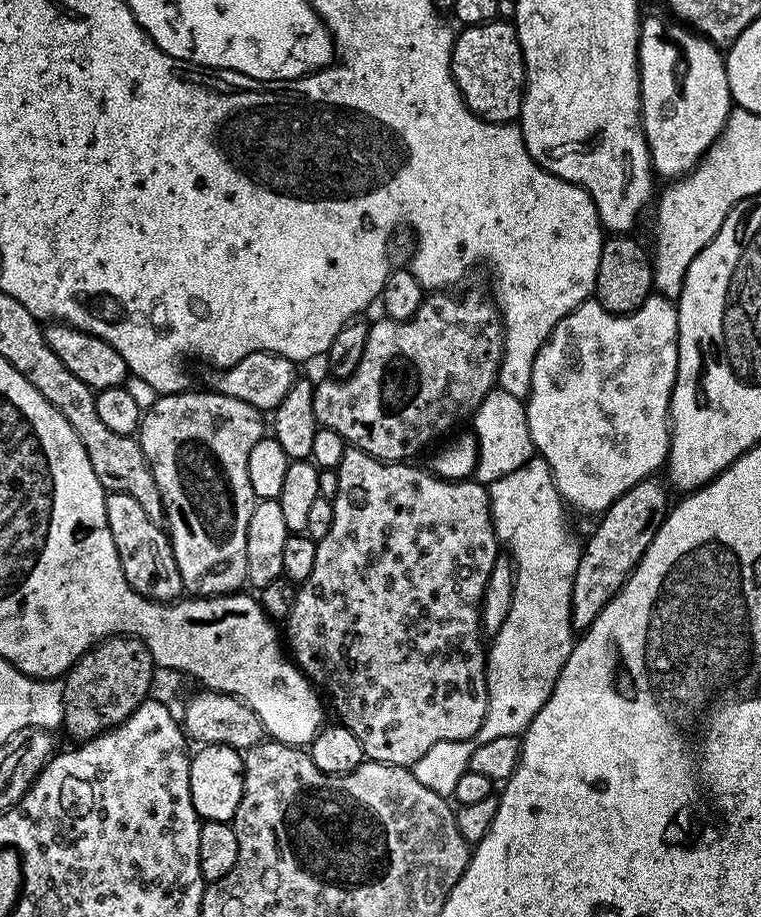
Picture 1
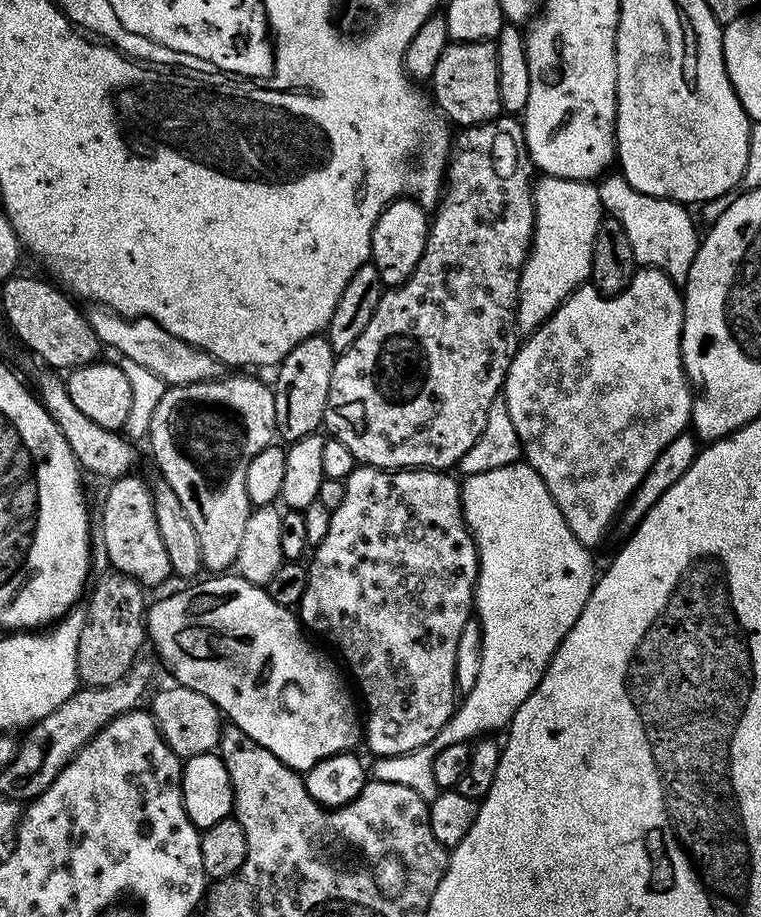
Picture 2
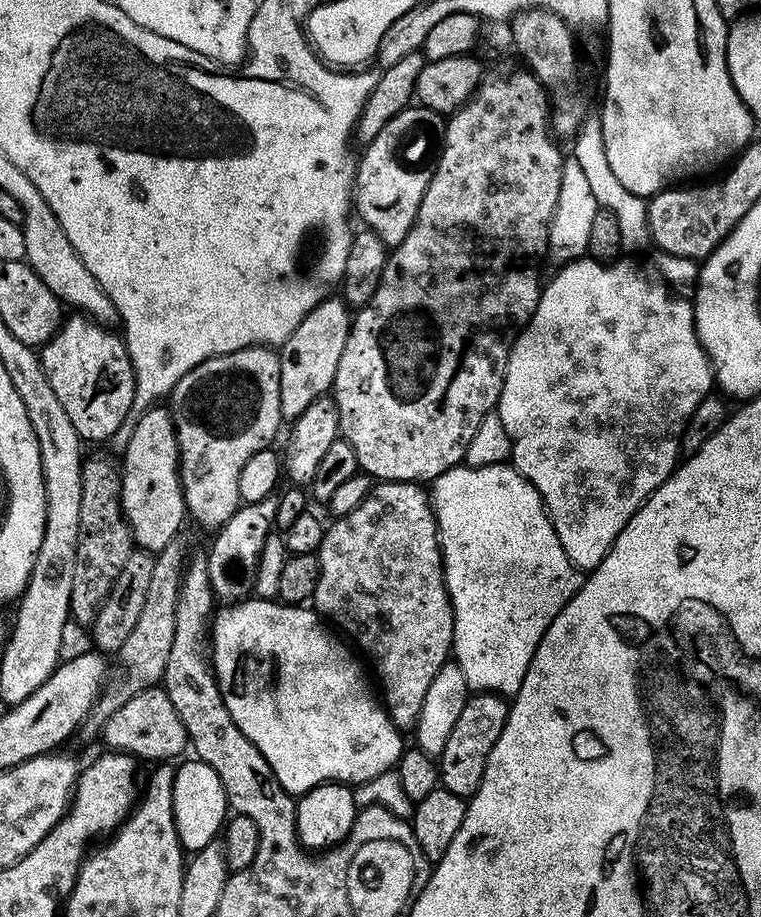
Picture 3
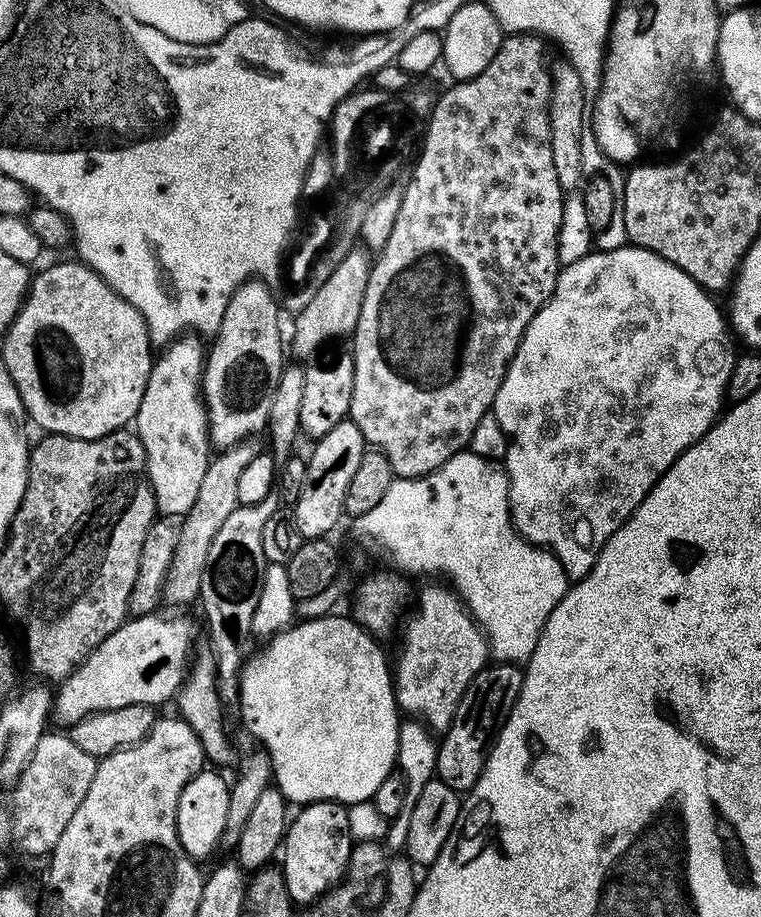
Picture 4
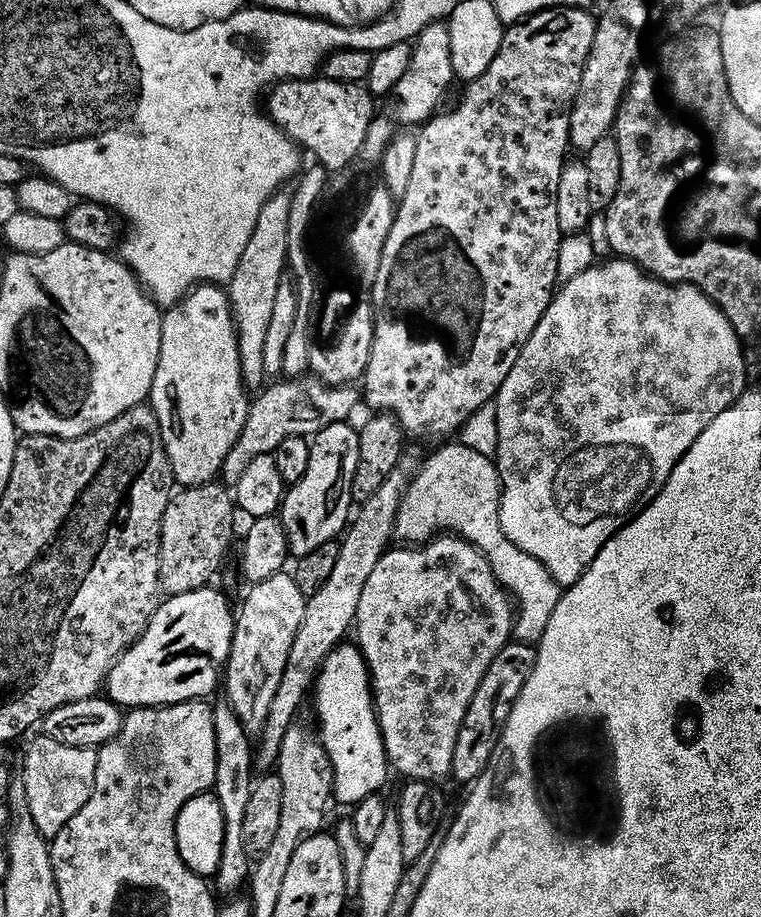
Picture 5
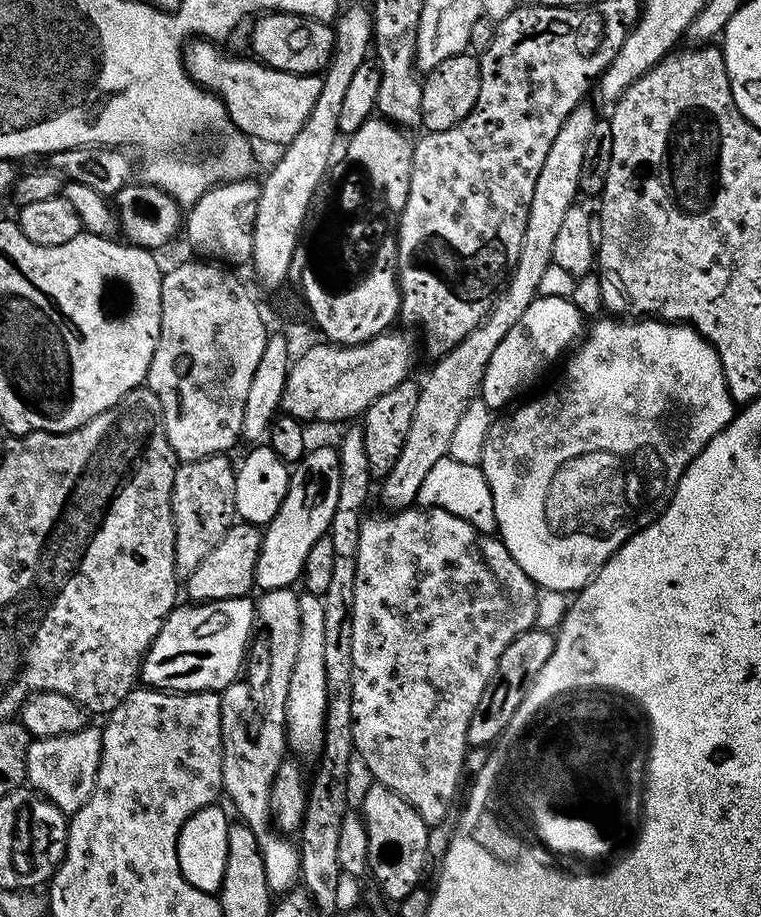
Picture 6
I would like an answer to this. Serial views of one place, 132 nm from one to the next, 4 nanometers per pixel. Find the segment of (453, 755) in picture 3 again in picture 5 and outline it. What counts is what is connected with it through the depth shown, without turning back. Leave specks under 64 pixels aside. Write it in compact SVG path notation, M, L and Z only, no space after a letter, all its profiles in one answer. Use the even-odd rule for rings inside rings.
M519 642L506 643L502 650L498 650L498 654L494 654L494 662L486 666L486 674L482 674L482 682L478 682L478 690L474 690L470 706L466 706L466 718L462 718L458 738L454 738L451 779L468 786L484 773L494 754L494 746L498 746L498 738L506 726L506 718L510 718L510 710L518 694L522 686L526 686L530 670L534 670L535 661L535 647Z

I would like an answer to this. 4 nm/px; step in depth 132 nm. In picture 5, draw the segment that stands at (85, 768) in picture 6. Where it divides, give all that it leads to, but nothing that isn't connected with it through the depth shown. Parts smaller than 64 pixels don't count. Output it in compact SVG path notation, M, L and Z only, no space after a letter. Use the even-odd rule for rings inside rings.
M37 734L24 752L24 789L28 792L28 809L36 828L46 838L54 837L90 798L94 786L95 748L66 746L54 738Z

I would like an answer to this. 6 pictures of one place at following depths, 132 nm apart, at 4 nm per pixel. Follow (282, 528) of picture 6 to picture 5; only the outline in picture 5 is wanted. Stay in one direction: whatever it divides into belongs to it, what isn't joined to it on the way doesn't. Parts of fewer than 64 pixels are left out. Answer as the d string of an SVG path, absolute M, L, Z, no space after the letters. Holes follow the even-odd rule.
M336 420L311 437L306 474L302 474L302 478L285 491L280 502L278 515L286 530L288 550L293 557L305 556L314 550L314 546L336 540L349 523L350 509L354 504L350 482L354 478L354 466L358 466L358 431L350 425Z

